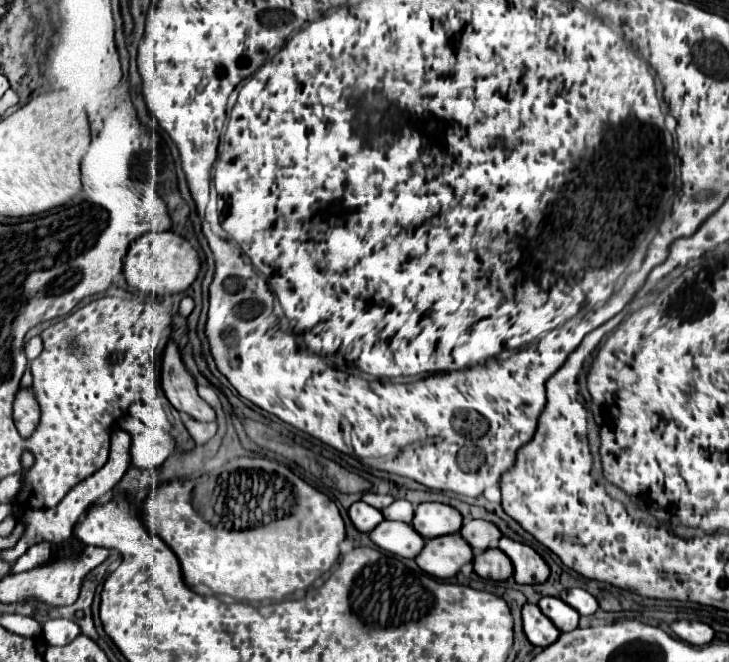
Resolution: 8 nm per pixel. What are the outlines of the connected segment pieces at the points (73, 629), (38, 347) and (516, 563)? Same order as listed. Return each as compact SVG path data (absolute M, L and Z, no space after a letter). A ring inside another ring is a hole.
M56 618L56 620L48 620L44 624L42 634L44 634L46 642L52 646L66 646L80 634L80 626L72 620Z
M32 336L32 338L26 342L24 350L26 350L26 356L28 356L28 360L36 358L36 356L42 352L42 340L40 340L40 336Z
M502 536L498 540L498 548L512 560L514 580L518 584L542 584L548 578L550 574L548 564L530 546Z

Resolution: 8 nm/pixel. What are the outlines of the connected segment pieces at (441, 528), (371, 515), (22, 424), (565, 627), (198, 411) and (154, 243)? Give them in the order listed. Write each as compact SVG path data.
M428 502L416 508L410 524L422 538L436 538L450 532L458 532L462 526L462 516L452 506Z
M360 500L360 502L354 502L354 504L350 506L348 516L350 516L352 524L354 524L360 532L370 532L370 530L374 530L374 526L378 526L378 524L384 520L384 516L382 516L380 510L374 510L372 506L368 506L368 504L362 502L362 500Z
M32 388L20 390L14 402L14 422L16 422L20 436L30 438L38 426L38 420L40 420L40 410L32 394Z
M544 596L544 598L540 598L538 606L554 622L554 626L560 632L570 632L570 630L574 630L578 626L580 614L572 606L568 606L566 602L562 602L560 598Z
M168 342L164 352L164 368L162 368L162 388L170 404L178 412L186 412L190 418L198 422L214 422L214 410L198 396L196 384L192 376L186 372L178 348L174 342Z
M148 232L132 242L130 250L124 256L122 274L130 288L146 294L168 296L174 292L184 292L198 276L198 270L198 254L184 238L176 236L174 232Z

